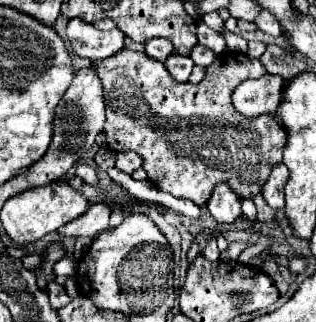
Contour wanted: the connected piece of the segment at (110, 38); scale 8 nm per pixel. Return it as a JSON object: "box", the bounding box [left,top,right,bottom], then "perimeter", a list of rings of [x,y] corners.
{"box":[66,20,124,60],"perimeter":[[[70,20],[66,26],[66,36],[72,44],[72,50],[78,56],[90,60],[112,56],[114,52],[124,48],[124,34],[118,28],[110,32],[102,32],[82,20]]]}

